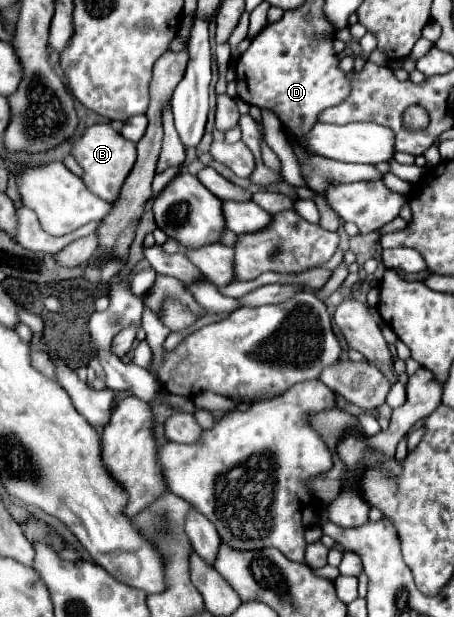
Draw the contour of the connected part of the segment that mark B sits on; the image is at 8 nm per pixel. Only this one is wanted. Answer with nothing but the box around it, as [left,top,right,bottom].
[73,122,135,202]

